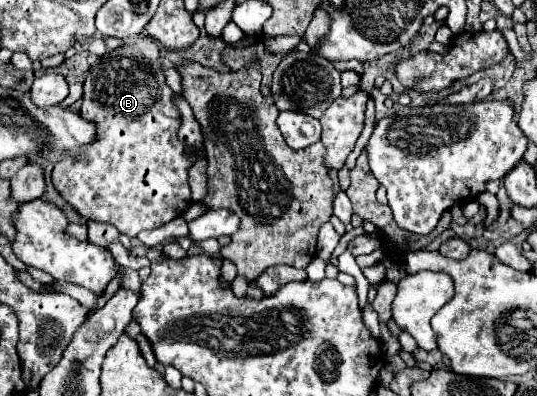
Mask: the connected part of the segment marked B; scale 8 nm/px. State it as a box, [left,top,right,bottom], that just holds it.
[52,36,194,236]

